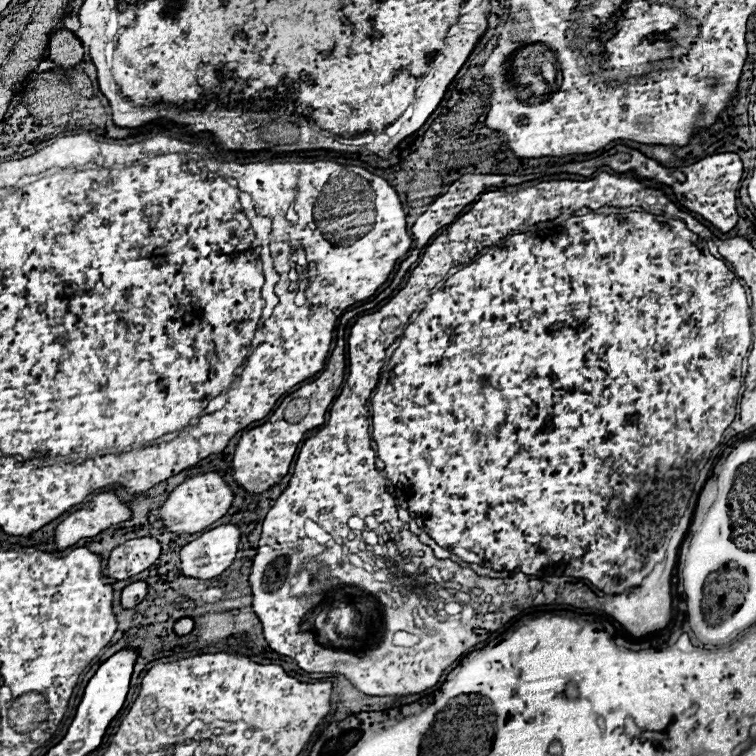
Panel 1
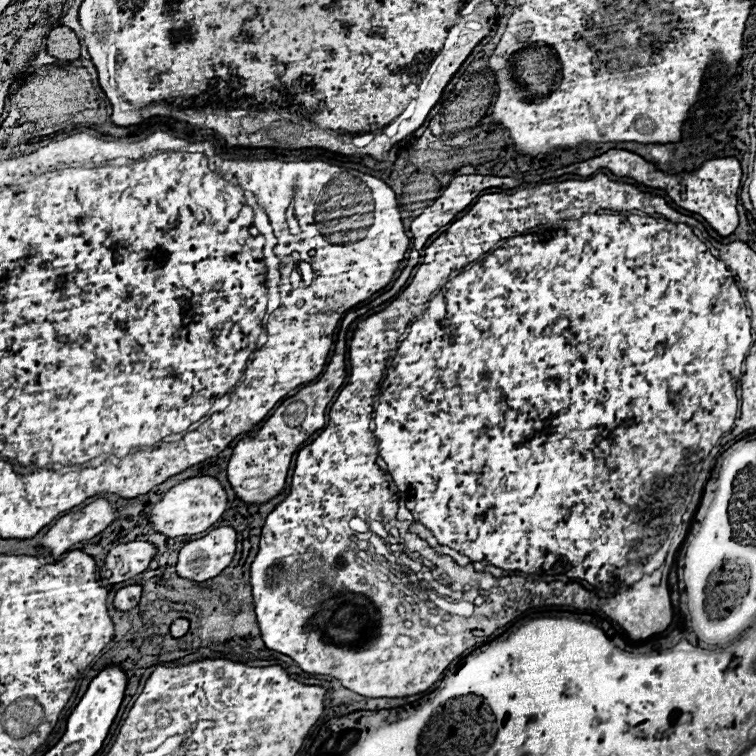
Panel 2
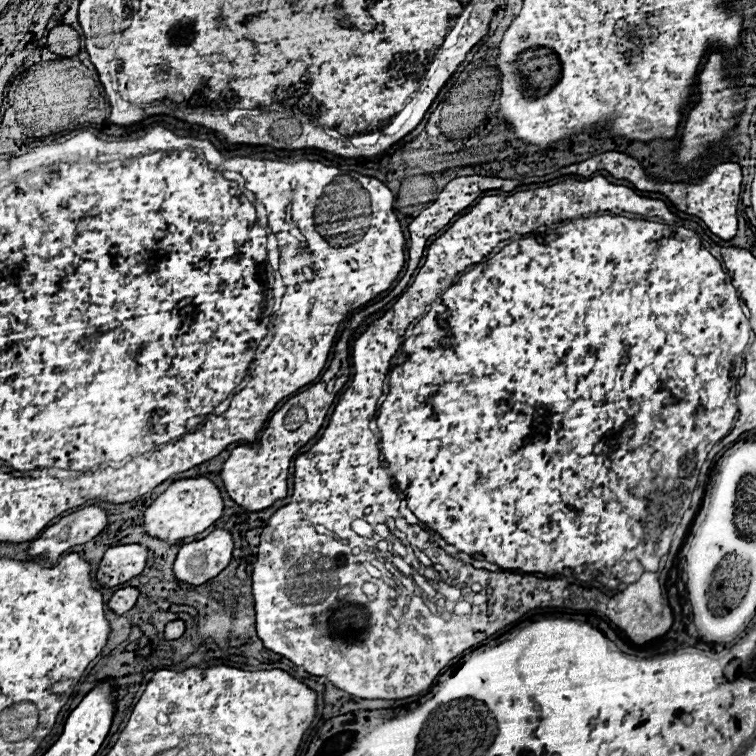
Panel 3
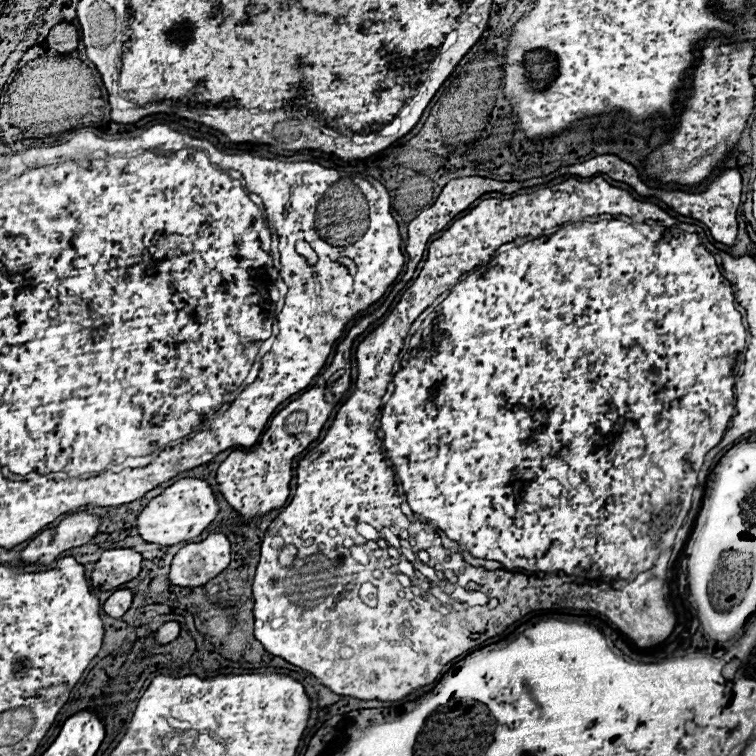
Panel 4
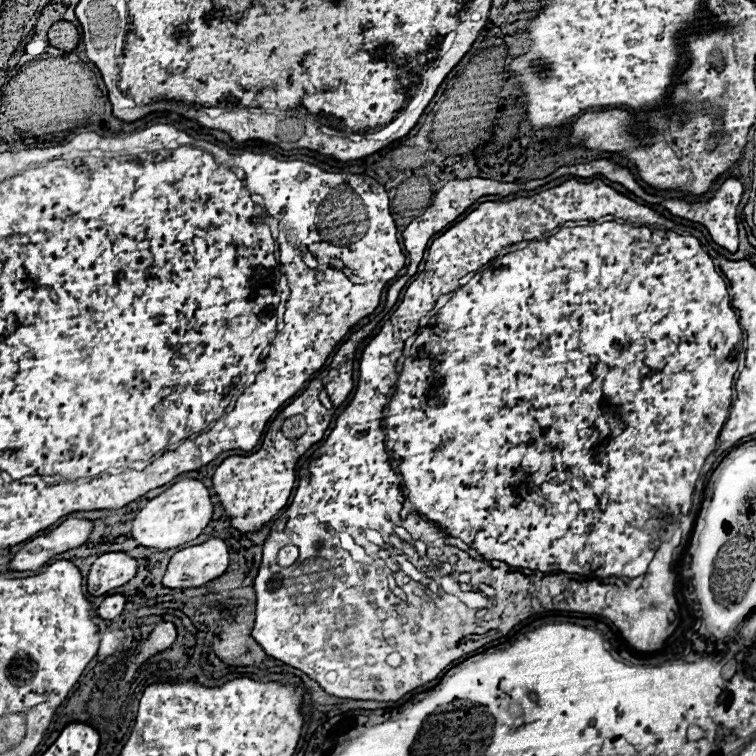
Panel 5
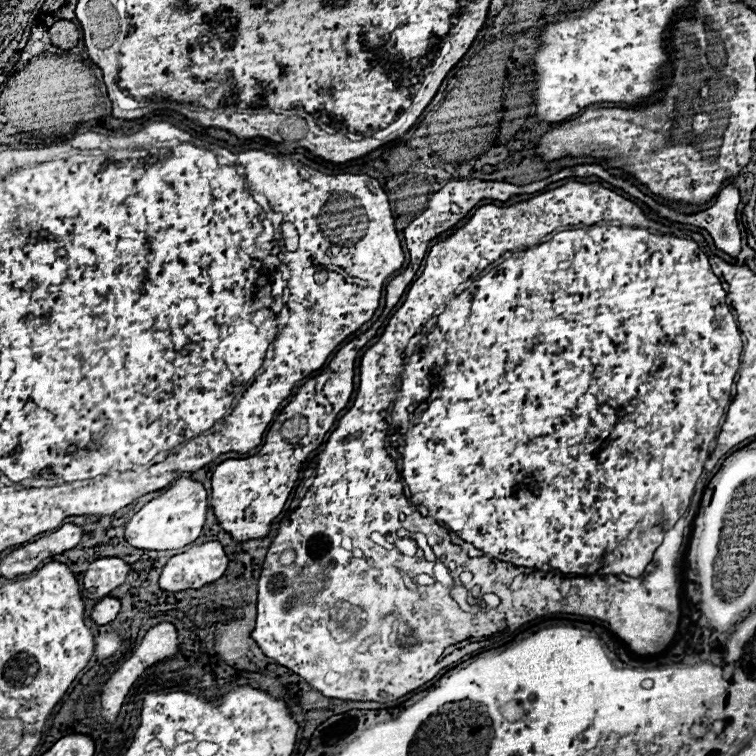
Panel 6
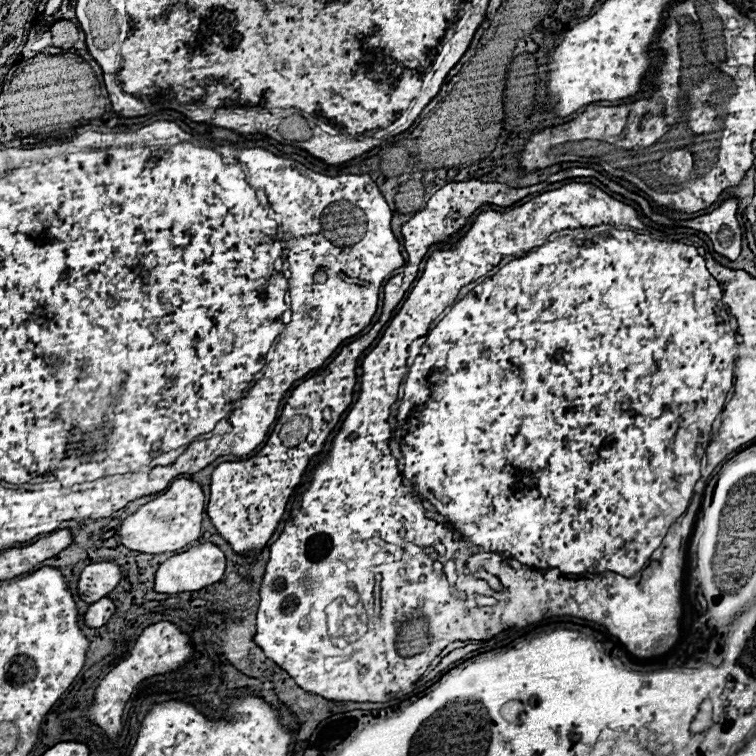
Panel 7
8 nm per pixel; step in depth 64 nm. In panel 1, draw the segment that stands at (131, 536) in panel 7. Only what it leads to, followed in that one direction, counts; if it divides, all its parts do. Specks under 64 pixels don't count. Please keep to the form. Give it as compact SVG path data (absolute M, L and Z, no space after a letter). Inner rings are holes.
M208 472L208 474L198 474L188 478L186 482L178 484L166 498L166 502L160 506L158 518L164 524L166 532L176 532L176 534L196 534L202 532L206 526L214 524L216 520L220 520L230 504L232 504L232 490L224 484L224 480L220 478L220 474L216 472Z

